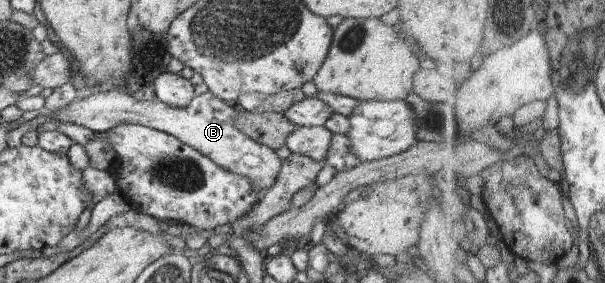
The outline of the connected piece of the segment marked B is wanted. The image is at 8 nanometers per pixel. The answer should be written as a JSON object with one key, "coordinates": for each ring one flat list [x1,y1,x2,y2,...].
{"coordinates":[[115,88,106,92,96,92,84,99,76,98,70,106,56,112,47,112,47,116,55,122,84,126,93,133,108,132,120,123,130,123,142,124,172,134,180,142,190,145,216,162,218,166,246,178,256,192,264,194,277,183,283,160,279,158,277,150,248,138,236,128,238,111,237,105,222,101,210,91,195,95,188,106,174,108,156,97,152,100,138,100,127,93,122,94]]}

